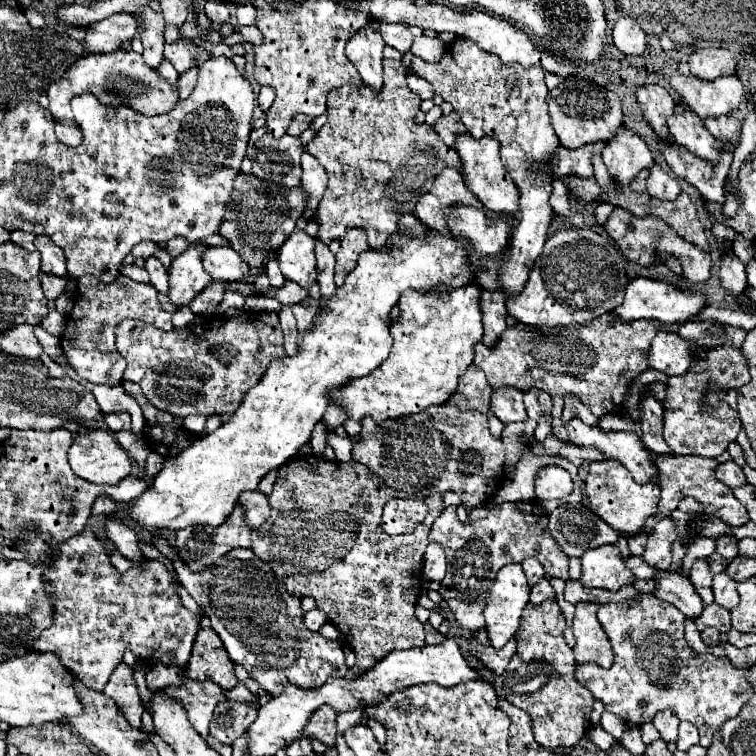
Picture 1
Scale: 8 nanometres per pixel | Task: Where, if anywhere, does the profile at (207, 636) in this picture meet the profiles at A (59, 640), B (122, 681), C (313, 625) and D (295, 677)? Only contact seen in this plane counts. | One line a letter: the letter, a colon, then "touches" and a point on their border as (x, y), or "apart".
A: touches (190, 651)
B: apart
C: apart
D: touches (220, 638)

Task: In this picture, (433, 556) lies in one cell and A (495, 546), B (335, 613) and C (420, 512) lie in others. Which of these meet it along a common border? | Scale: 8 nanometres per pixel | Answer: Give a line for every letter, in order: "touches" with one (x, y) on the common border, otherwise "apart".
A: touches (444, 554)
B: touches (422, 560)
C: apart

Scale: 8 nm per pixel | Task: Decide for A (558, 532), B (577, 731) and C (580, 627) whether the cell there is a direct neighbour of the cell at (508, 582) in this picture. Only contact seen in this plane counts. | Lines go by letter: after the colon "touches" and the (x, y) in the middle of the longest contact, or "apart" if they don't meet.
A: apart
B: touches (520, 619)
C: apart

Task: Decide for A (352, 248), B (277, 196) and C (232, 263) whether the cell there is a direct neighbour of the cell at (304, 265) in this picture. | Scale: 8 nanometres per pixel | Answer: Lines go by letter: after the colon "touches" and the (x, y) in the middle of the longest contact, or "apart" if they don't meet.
A: apart
B: touches (284, 241)
C: apart

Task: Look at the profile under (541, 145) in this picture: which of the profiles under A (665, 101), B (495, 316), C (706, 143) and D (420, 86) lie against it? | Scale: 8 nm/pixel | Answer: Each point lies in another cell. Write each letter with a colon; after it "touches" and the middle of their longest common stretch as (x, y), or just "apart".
A: apart
B: touches (502, 292)
C: apart
D: touches (427, 81)

